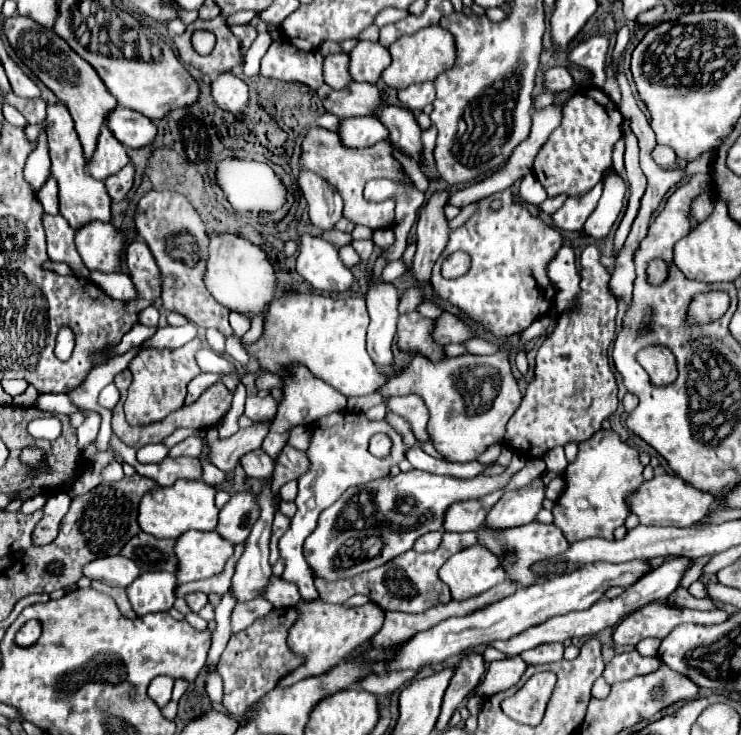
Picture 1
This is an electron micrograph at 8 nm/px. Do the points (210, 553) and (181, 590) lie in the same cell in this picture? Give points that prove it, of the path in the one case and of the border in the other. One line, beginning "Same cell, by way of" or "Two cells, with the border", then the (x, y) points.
Two cells, with the border (178, 584), (201, 581), (219, 575), (225, 569), (227, 561), (232, 557), (235, 546)

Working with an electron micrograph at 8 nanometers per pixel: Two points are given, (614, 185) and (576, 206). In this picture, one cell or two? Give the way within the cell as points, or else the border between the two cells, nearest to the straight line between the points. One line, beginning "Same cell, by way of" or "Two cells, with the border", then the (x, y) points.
Two cells, with the border (583, 232), (585, 221), (597, 208), (601, 194), (601, 183)

